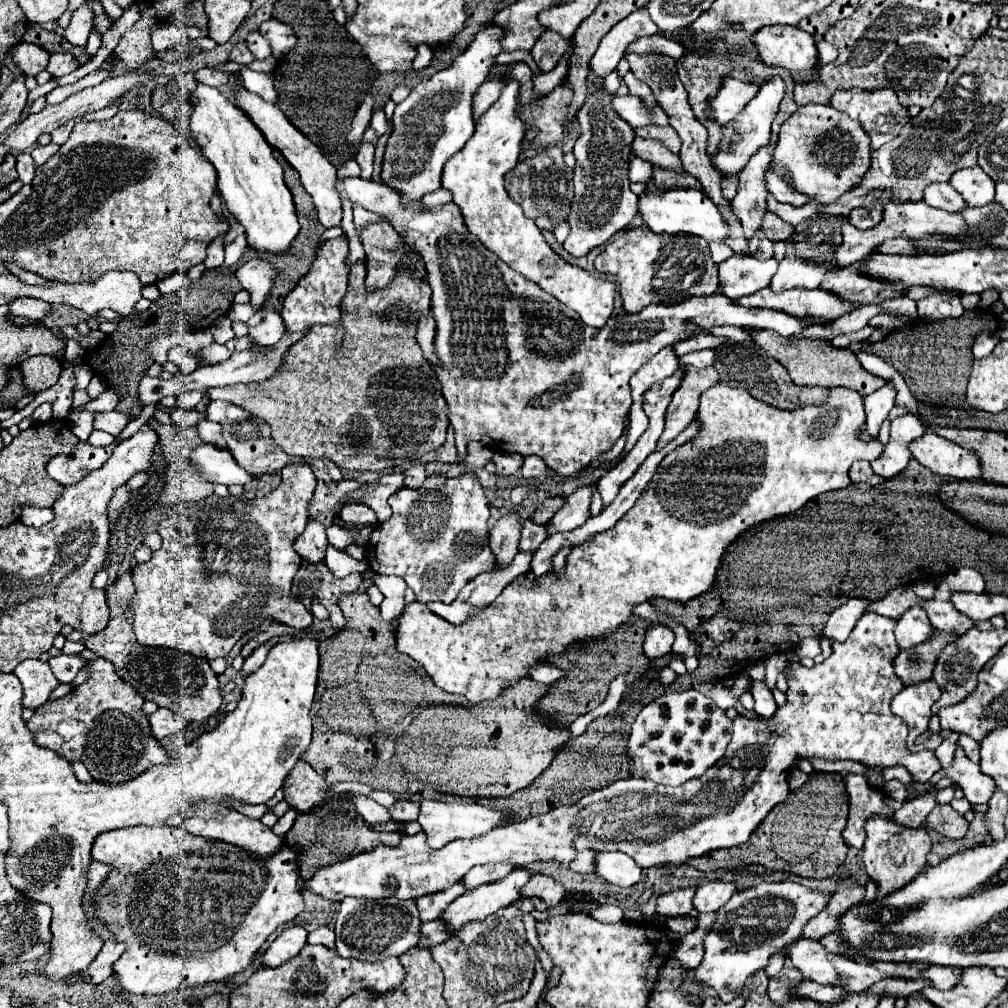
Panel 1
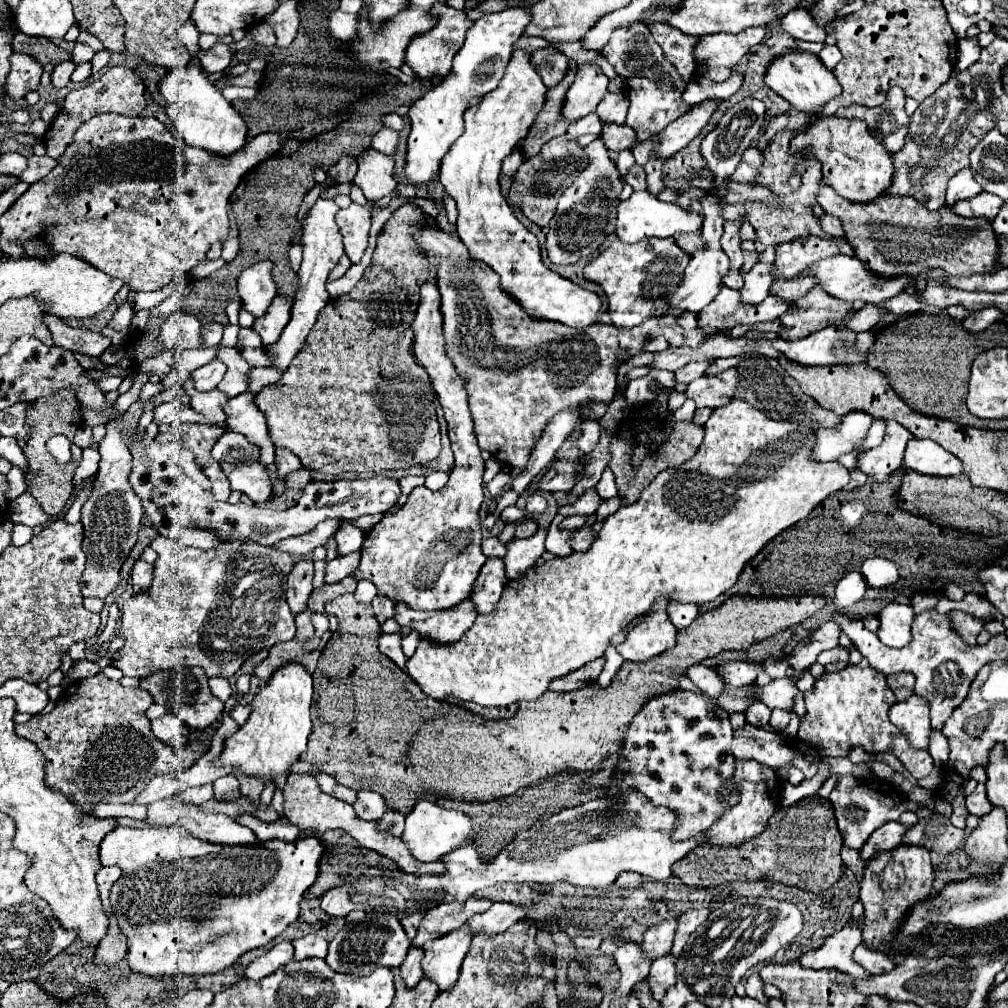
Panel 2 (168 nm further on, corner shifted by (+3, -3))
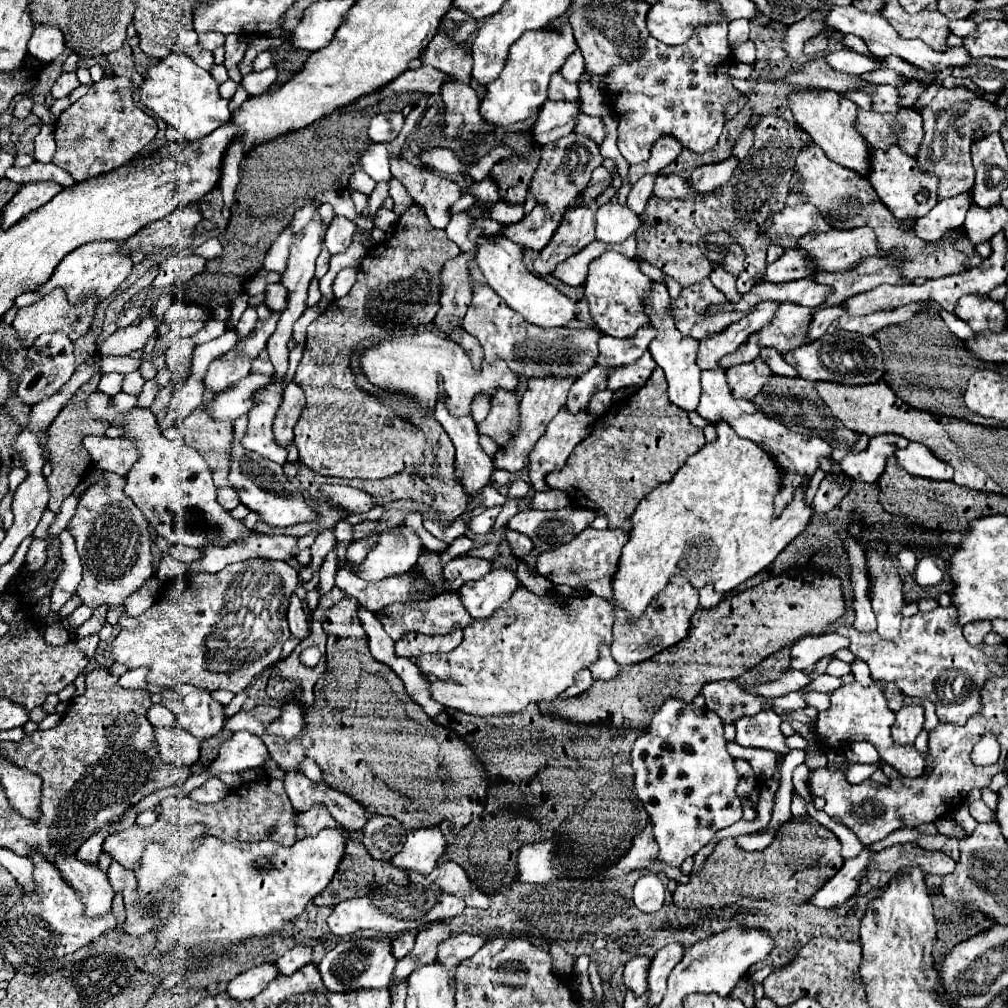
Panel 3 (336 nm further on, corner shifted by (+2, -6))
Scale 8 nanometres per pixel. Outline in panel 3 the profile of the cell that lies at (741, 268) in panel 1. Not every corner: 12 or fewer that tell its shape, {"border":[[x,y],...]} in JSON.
{"border":[[785,249],[757,283],[787,283],[811,275],[805,255]]}

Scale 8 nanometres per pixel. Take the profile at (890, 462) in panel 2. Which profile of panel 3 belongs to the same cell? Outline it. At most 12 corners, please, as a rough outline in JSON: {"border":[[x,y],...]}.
{"border":[[877,435],[865,451],[849,453],[841,467],[853,479],[875,483],[887,459],[909,441]]}

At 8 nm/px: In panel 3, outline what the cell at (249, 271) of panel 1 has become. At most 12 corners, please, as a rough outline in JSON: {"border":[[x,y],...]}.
{"border":[[281,283],[267,285],[263,305],[269,311],[285,307]]}

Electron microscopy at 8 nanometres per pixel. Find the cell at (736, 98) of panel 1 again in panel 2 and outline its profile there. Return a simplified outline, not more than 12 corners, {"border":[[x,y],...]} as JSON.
{"border":[[718,100],[696,104],[664,132],[632,150],[636,164],[688,146],[708,124]]}

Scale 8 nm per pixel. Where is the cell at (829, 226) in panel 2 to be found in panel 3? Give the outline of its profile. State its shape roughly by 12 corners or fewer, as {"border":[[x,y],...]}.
{"border":[[807,205],[787,207],[771,221],[773,243],[787,249],[797,237],[833,227]]}

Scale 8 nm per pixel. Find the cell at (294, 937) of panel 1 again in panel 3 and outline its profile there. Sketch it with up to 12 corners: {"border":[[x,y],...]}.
{"border":[[275,963],[257,965],[237,975],[227,993],[253,999],[279,975]]}

